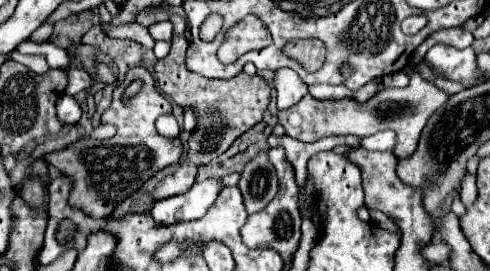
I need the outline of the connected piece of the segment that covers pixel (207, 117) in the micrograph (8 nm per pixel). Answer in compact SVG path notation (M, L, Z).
M170 16L170 22L174 24L174 34L172 34L172 48L170 54L162 60L156 62L154 66L154 76L160 86L160 90L170 96L176 104L182 108L190 108L196 114L196 128L192 130L188 138L188 156L186 162L182 162L174 174L166 176L154 190L152 198L162 200L168 196L184 194L192 188L196 182L196 174L200 166L206 166L220 154L224 154L232 142L242 136L246 130L256 126L262 120L264 110L270 104L270 94L272 88L266 84L264 78L260 76L248 76L246 72L240 72L238 76L230 80L214 80L214 78L204 78L200 74L194 74L186 68L184 64L184 54L188 48L188 40L182 34L182 24L186 24L184 18L180 16Z

